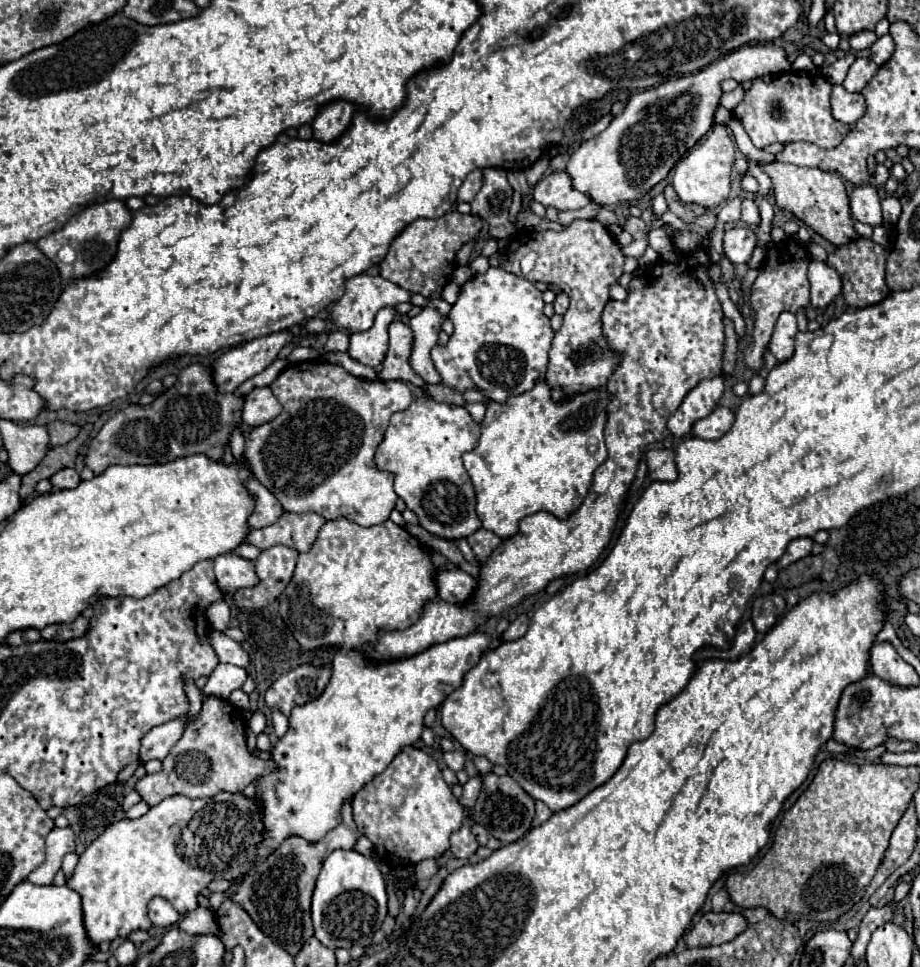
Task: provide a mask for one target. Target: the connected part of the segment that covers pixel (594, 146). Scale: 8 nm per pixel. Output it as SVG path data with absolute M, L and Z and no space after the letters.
M743 45L723 55L705 69L689 77L677 77L657 87L633 95L621 115L609 123L597 137L579 145L567 163L573 185L591 193L593 203L613 205L641 199L713 125L713 113L721 99L721 81L753 81L763 75L789 71L791 63L783 47L777 45Z

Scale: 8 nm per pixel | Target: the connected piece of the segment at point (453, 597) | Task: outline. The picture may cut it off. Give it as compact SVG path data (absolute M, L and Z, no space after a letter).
M437 551L431 553L431 561L437 569L435 583L439 589L439 597L447 603L467 603L467 599L471 599L471 591L475 591L477 587L477 581Z

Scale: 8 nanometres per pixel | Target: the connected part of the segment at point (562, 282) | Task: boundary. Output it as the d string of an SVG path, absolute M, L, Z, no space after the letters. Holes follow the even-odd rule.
M575 219L559 231L547 229L517 233L507 247L501 267L529 281L555 285L571 299L571 305L563 315L563 325L555 333L549 351L547 383L551 387L551 399L565 401L571 395L603 387L615 371L619 357L609 351L601 333L601 311L609 301L609 285L617 283L617 277L623 275L623 253L605 225L597 219ZM527 255L533 257L533 269L523 275L521 259Z

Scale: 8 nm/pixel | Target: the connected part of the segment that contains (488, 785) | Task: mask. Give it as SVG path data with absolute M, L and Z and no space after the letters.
M487 773L483 775L483 785L485 789L475 803L475 823L483 825L501 843L513 843L523 839L529 833L531 821L535 817L535 801L531 799L531 795L527 795L509 775L499 777L495 773Z

